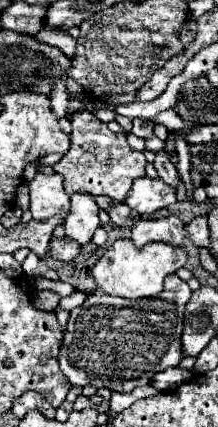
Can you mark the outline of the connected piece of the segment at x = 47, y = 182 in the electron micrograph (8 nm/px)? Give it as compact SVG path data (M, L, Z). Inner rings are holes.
M37 173L33 177L33 181L29 183L33 219L45 221L53 215L69 213L70 197L65 193L63 185L59 185L59 183L63 183L63 177L59 177L57 173L53 173L53 175ZM39 183L41 183L41 191L39 191Z

